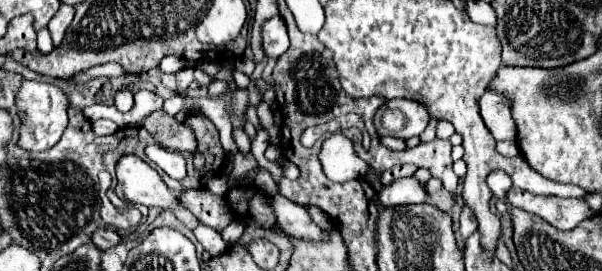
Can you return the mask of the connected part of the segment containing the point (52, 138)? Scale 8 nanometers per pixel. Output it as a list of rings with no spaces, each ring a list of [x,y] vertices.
[[[26,80],[18,92],[16,104],[18,104],[18,116],[22,120],[18,144],[26,150],[32,150],[32,152],[52,148],[60,140],[60,136],[66,128],[66,110],[70,106],[70,100],[66,98],[66,94],[54,84]]]

